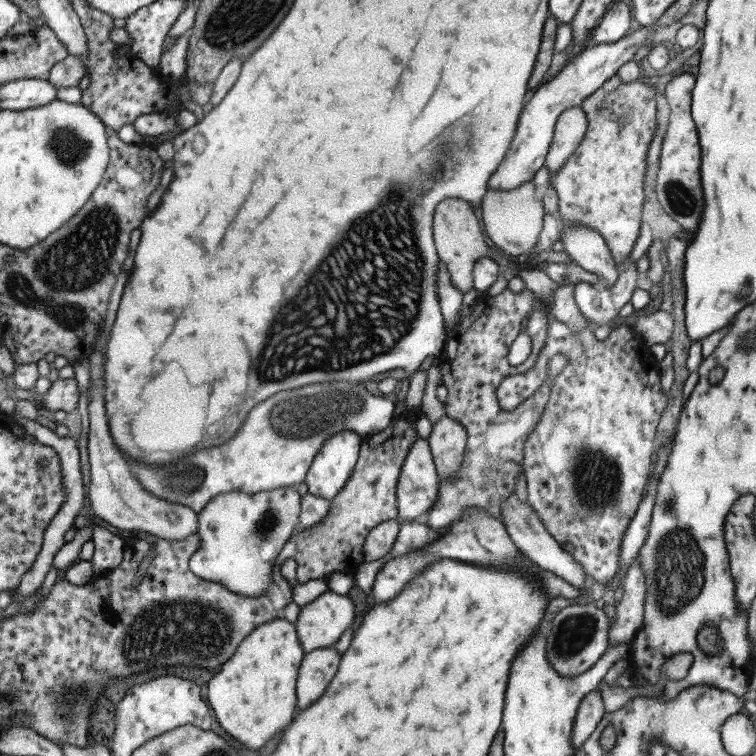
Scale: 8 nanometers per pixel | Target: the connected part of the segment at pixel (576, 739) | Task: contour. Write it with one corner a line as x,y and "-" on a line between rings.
595,688
589,691
579,703
573,726
571,727
571,746
575,751
583,744
583,741
595,730
597,723
604,715
603,703
599,690

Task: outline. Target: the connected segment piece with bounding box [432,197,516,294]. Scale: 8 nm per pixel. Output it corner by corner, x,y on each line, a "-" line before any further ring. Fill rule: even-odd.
459,197
444,198
435,206
433,212
432,239
438,259
445,263
447,276
451,277
452,284
461,291
471,291
473,263
481,257
488,257
497,262
499,272
506,281
516,275
516,266
503,254
493,252
485,244
479,228
478,213
471,210
469,203

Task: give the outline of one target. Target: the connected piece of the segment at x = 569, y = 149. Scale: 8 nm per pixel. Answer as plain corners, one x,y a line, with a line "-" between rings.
581,106
566,108
559,114
543,164
549,170
550,176
553,176
563,166
567,156
575,151
586,128
587,117

